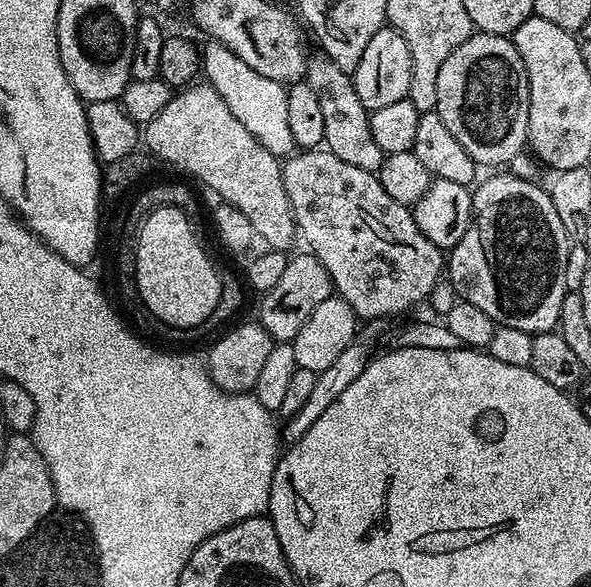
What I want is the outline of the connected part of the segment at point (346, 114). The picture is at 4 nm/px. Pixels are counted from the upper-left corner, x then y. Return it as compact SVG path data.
M315 52L308 57L305 80L321 104L321 113L325 119L323 141L326 149L337 156L337 160L353 164L353 168L378 172L385 155L381 148L377 148L377 140L373 140L373 132L369 128L371 115L365 104L361 104L361 96L357 96L354 77L348 71L337 68L328 54Z

